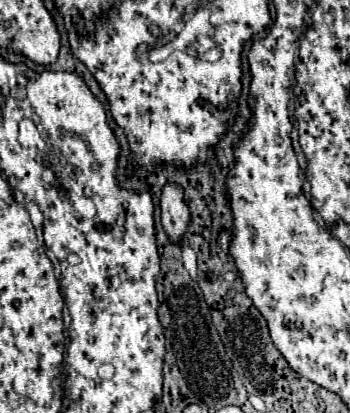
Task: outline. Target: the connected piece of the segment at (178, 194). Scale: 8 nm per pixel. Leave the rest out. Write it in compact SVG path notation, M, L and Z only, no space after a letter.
M166 185L160 199L162 207L162 227L170 243L180 243L190 223L190 211L184 203L182 189L178 185Z

